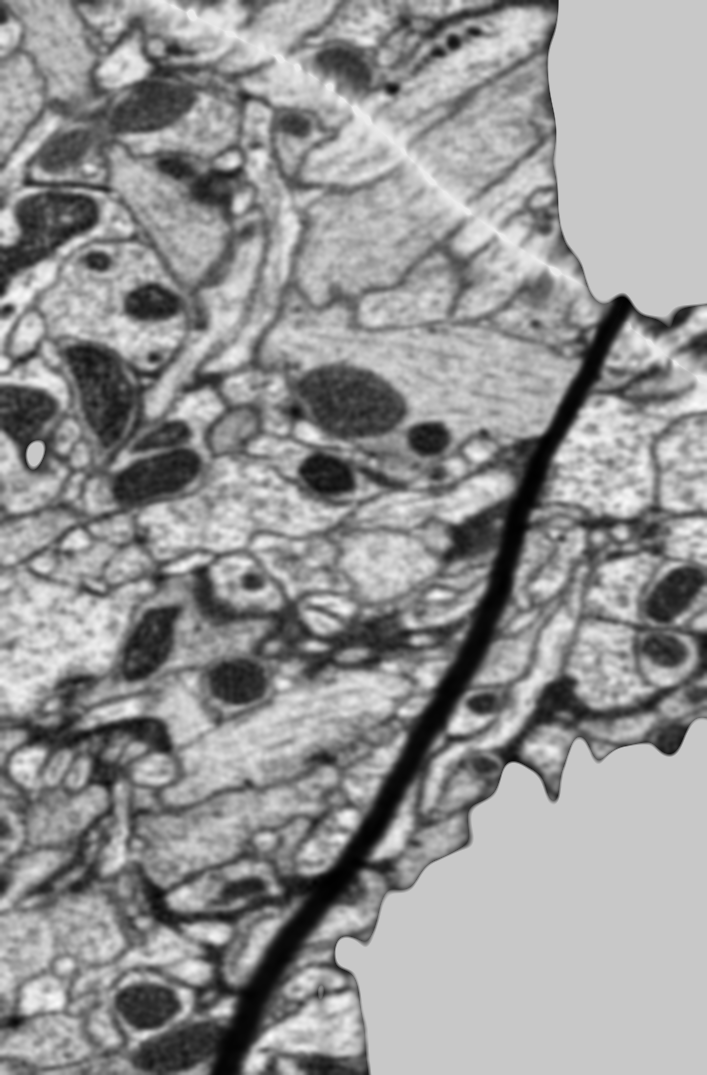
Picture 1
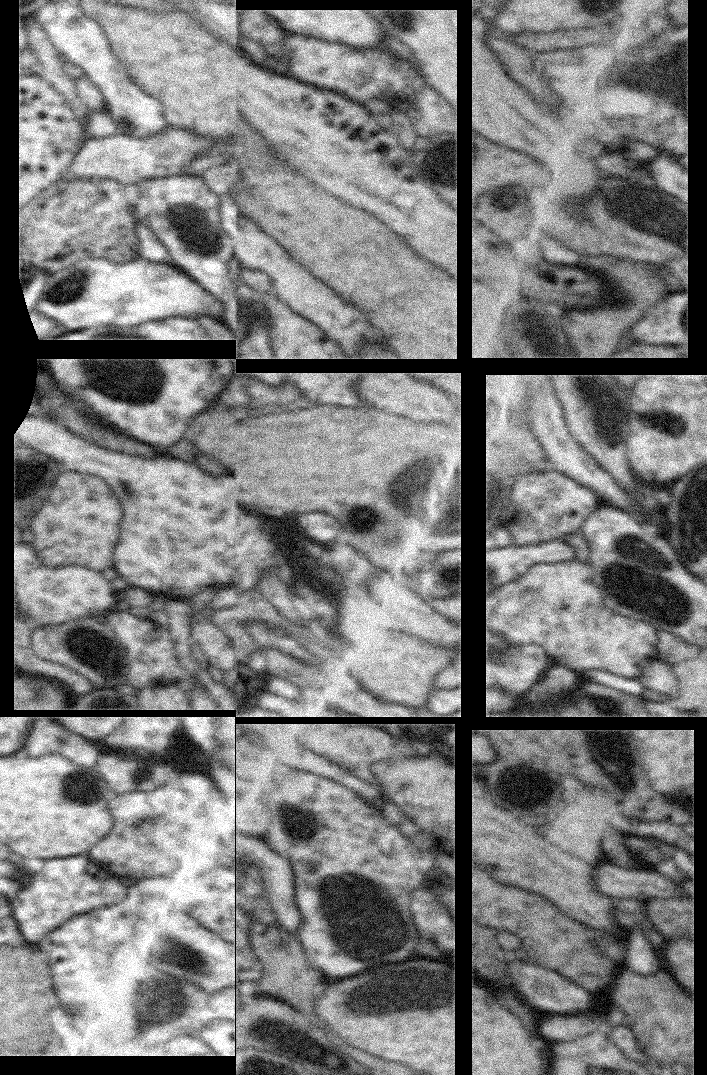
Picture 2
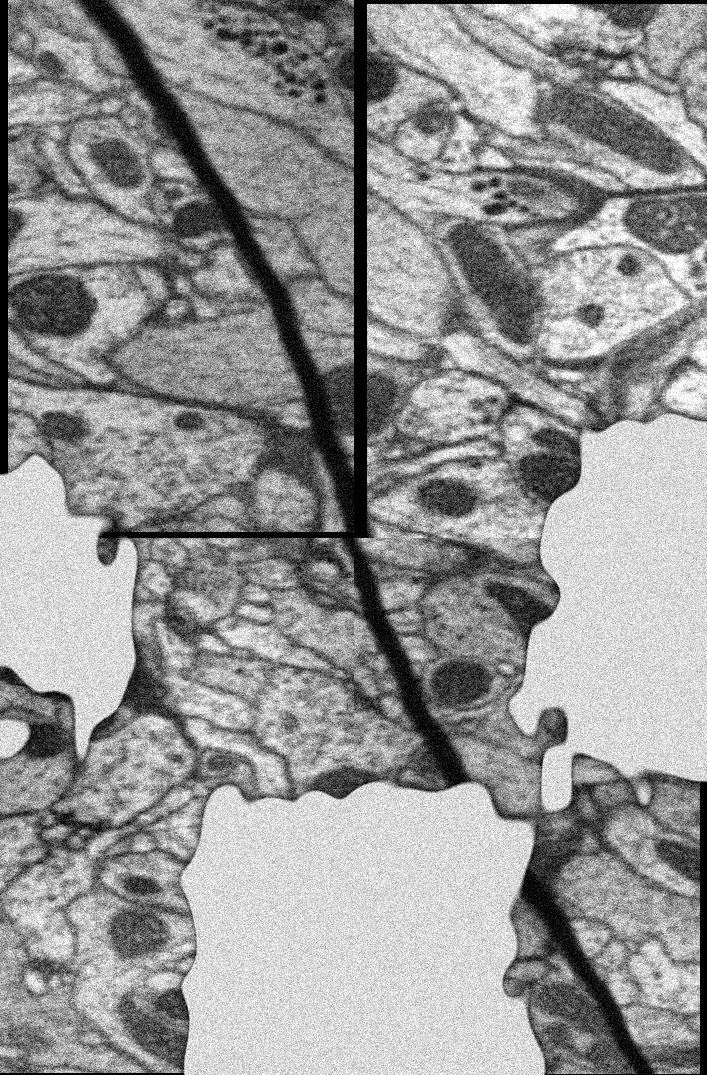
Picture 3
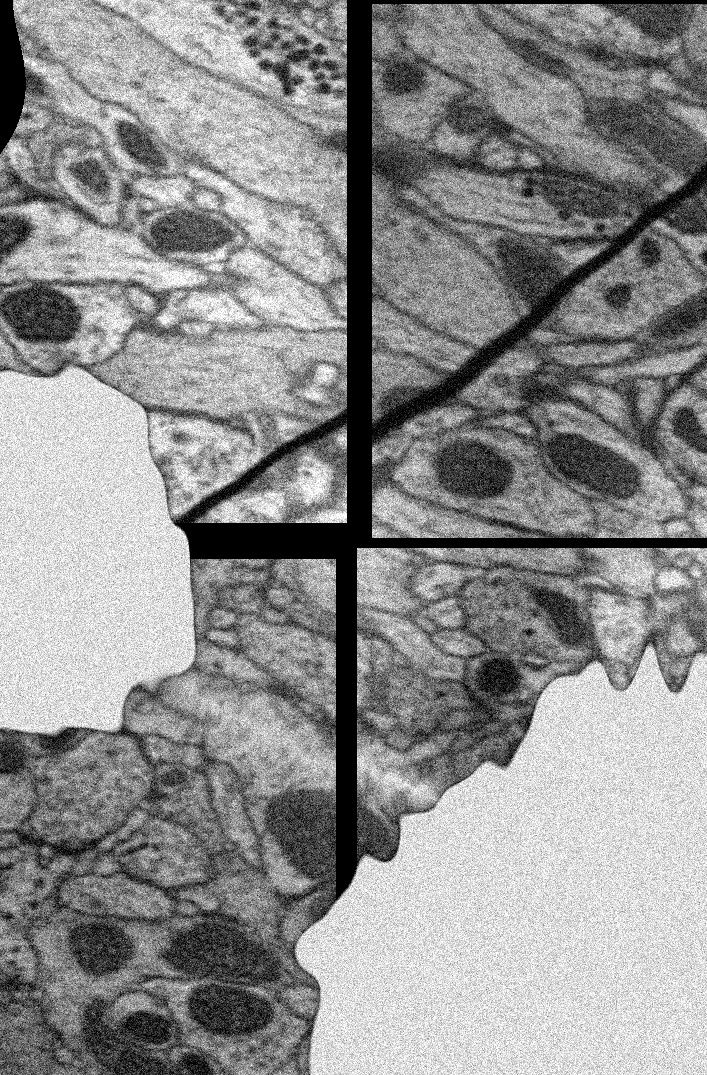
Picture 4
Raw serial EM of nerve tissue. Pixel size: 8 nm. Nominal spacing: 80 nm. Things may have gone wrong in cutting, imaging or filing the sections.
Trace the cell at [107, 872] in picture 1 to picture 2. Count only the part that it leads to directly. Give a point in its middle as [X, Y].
[640, 957]

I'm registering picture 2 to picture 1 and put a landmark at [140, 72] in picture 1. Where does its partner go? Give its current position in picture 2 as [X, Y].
[647, 173]

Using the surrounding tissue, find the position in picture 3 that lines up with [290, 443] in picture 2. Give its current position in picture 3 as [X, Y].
[250, 338]

